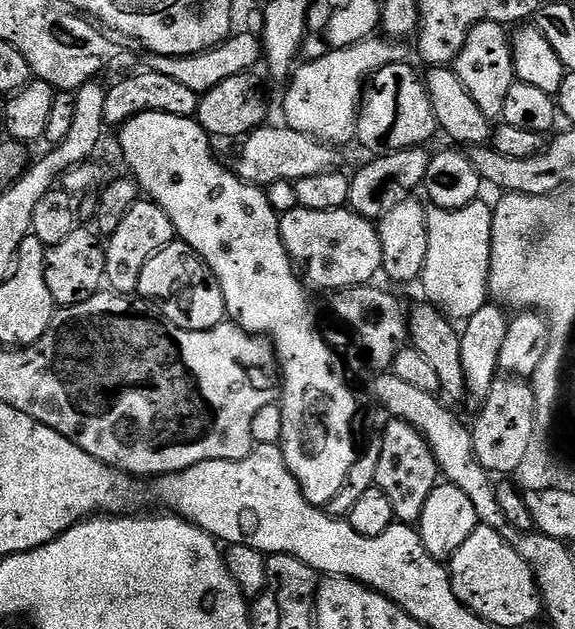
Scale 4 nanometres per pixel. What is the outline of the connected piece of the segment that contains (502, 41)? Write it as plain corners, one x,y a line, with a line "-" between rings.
492,21
477,23
473,31
469,31
465,47
461,47
461,55
457,55
453,66
457,79
465,83
465,91
473,95
477,107
481,107
481,111
492,119
502,118
505,95
516,81
511,38
512,34
506,25

